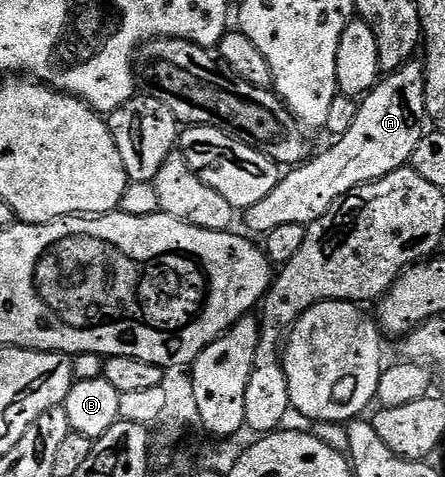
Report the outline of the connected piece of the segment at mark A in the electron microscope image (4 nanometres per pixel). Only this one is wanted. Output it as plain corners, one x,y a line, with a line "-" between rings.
415,59
400,67
398,72
383,76
378,84
361,98
352,127
348,127
343,137
330,143
334,145
328,146
319,157
311,156
301,165
287,168
269,195
264,195
260,203
252,203
252,207
244,210
246,225
251,229
249,232
265,235
276,231
276,227
284,227
287,223
300,223
308,227
313,221
325,215
337,201
347,197
357,185
379,181
384,175
409,166
412,151
416,151
416,143
420,143
424,132
422,121
424,122
425,117
426,71
423,62

